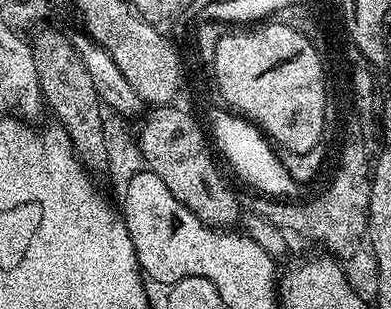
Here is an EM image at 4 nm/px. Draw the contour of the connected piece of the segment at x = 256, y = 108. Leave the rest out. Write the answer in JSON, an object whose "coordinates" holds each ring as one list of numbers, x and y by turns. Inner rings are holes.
{"coordinates":[[279,20,270,24,259,24,254,28,237,29,237,37,223,38,215,49,215,73,218,95,227,99,236,115,244,116,248,122,255,123,276,147,303,154,306,146,314,147,316,137,323,128,325,114,321,112,323,102,323,83,329,78,319,78,319,62,315,62,315,49,307,46,299,33,279,30]]}

